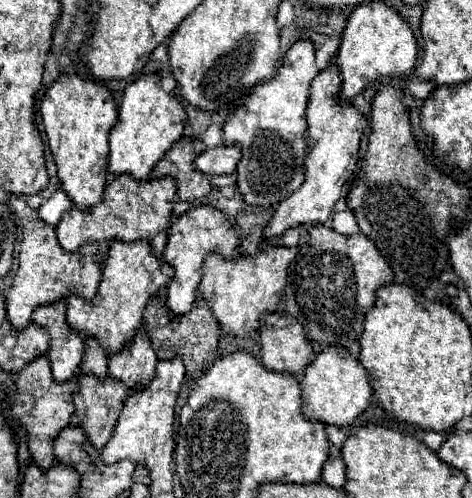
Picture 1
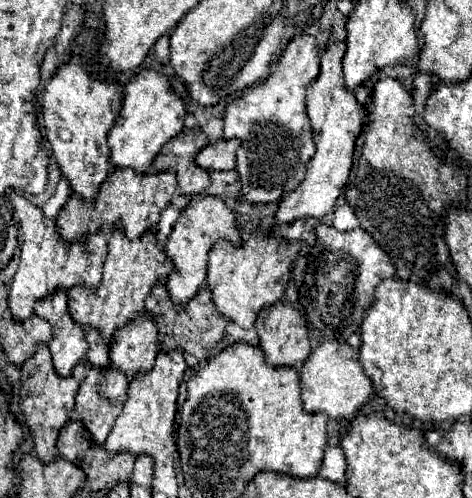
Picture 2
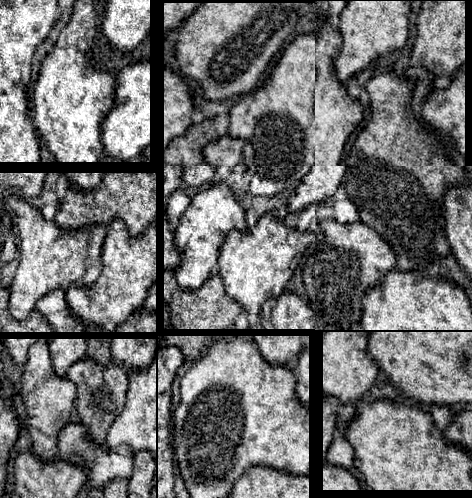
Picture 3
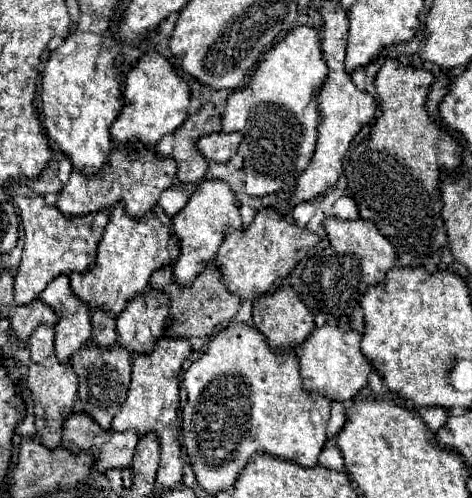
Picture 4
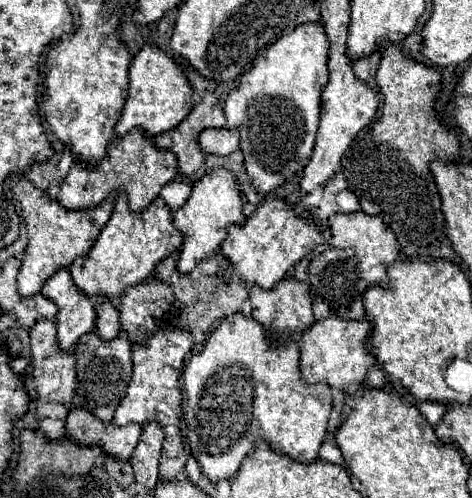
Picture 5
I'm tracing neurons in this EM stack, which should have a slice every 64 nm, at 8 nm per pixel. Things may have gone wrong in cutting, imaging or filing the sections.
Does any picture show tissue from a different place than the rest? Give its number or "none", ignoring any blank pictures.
none

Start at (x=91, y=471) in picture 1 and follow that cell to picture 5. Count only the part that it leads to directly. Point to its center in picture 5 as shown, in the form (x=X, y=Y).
(x=82, y=426)

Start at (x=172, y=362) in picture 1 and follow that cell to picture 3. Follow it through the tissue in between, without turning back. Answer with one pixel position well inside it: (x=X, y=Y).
(x=147, y=424)

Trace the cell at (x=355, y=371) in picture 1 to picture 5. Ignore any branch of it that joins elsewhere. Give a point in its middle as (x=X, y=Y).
(x=334, y=351)

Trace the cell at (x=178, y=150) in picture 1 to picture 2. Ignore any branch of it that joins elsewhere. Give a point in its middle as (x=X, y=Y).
(x=179, y=155)

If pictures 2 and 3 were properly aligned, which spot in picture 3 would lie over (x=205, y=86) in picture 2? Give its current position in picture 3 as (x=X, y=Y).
(x=211, y=88)

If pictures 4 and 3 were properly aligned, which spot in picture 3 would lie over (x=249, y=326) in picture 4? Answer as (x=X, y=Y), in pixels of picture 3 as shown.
(x=255, y=322)

